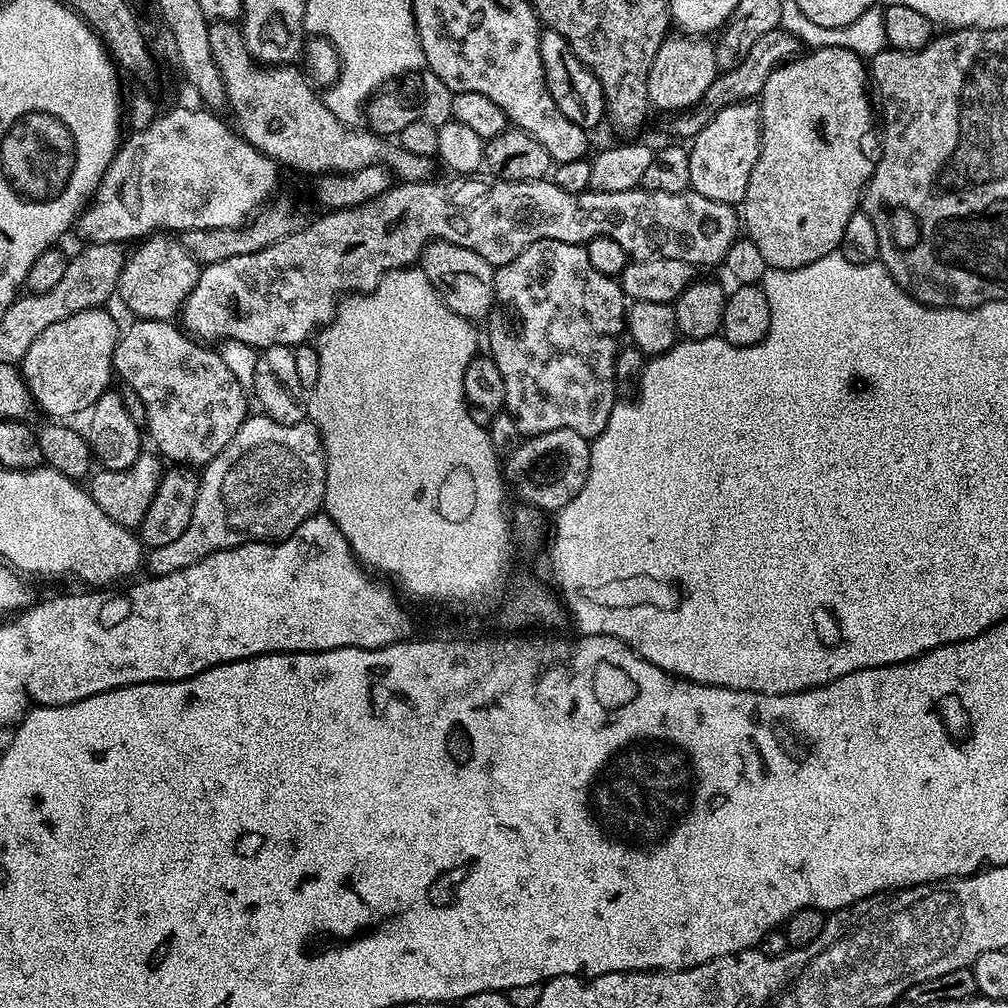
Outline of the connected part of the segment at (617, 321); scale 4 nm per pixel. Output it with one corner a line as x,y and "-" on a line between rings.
539,240
530,246
526,246
526,250
522,250
522,254
518,254
510,262
499,265
495,269
495,274
496,302
486,320
489,348
487,348
487,351
498,366
498,371
502,373
502,382
506,386
504,406
516,420
521,437
527,438
546,434
550,430
574,430
574,434
582,434
589,438
595,438
598,434
602,434
602,430
612,413
612,407
618,402
615,360
620,335
626,328
626,297
624,291
620,289
619,279
606,274
598,274
598,270
594,270
594,265
590,262
590,254
585,245
567,244
557,240

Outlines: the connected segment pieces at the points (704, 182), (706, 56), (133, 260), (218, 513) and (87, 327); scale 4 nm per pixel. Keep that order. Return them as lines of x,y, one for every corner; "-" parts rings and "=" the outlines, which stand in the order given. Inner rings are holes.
745,102
726,106
697,136
691,137
688,148
691,191
702,194
714,202
739,205
750,182
750,170
758,162
760,153
760,105
=
672,34
660,43
658,54
648,75
648,102
653,109
667,114
695,108
710,90
710,82
718,75
716,67
716,46
711,39
700,34
=
172,234
149,235
133,248
136,249
127,253
122,266
118,300
133,312
133,317
171,321
172,315
183,309
190,290
194,290
200,277
201,264
188,253
183,239
=
265,414
257,415
249,415
230,446
226,446
218,458
203,465
199,473
200,489
194,502
194,514
190,514
190,526
186,526
182,538
170,542
170,546
153,548
147,553
146,568
152,576
174,574
186,566
194,566
211,552
243,544
282,541
292,536
306,518
321,511
326,490
326,462
319,432
308,422
282,425
=
103,307
88,308
85,312
79,312
74,314
70,318
66,318
62,322
54,322
54,326
50,326
47,330
42,330
42,334
38,334
38,338
34,338
34,342
30,342
30,350
26,350
22,361
22,375
24,377
24,384
28,388
28,392
31,394
37,409
41,408
42,411
48,415
48,418
72,418
75,412
81,412
81,414
87,413
91,409
95,400
102,395
102,393
109,391
111,380
114,380
114,365
112,359
116,353
116,341
118,339
118,328
116,332
116,320
110,313
104,312

